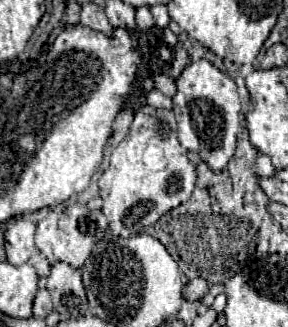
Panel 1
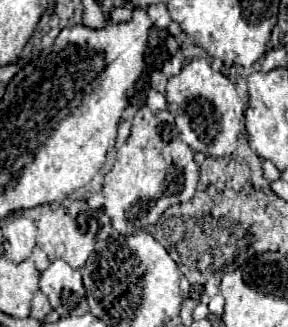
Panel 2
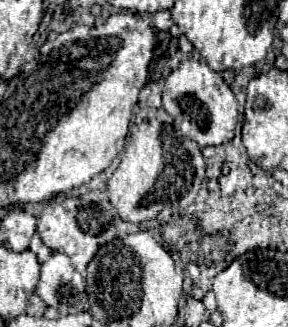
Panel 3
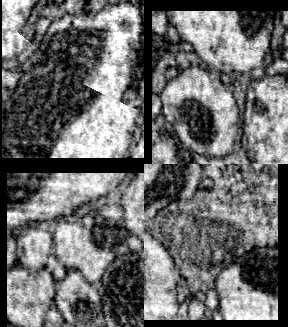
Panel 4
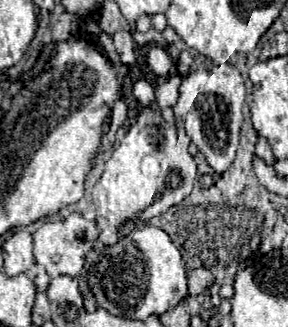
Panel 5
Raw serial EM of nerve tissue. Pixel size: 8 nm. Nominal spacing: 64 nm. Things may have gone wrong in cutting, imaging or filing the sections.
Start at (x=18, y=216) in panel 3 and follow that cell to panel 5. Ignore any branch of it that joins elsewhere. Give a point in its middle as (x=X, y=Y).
(x=18, y=248)

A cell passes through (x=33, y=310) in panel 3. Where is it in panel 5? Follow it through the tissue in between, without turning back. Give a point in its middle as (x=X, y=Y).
(x=42, y=309)

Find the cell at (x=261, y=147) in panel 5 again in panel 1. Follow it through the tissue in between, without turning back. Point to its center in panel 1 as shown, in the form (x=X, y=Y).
(x=266, y=169)

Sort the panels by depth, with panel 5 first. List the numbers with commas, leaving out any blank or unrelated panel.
5, 1, 2, 4, 3

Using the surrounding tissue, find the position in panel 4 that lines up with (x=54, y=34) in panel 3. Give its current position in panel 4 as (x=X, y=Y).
(x=46, y=23)

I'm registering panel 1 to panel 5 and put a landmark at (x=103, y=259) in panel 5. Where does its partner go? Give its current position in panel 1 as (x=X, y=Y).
(x=106, y=251)

